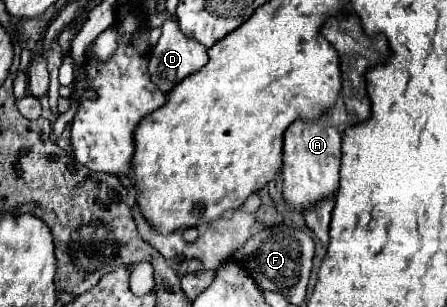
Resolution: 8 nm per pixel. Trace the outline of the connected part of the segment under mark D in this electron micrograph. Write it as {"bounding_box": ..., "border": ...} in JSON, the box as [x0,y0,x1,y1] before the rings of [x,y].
{"bounding_box":[150,20,208,94],"border":[[[168,20],[162,26],[162,36],[152,48],[150,76],[152,82],[168,94],[188,74],[200,70],[208,62],[208,50],[196,40],[184,36],[176,20]]]}

